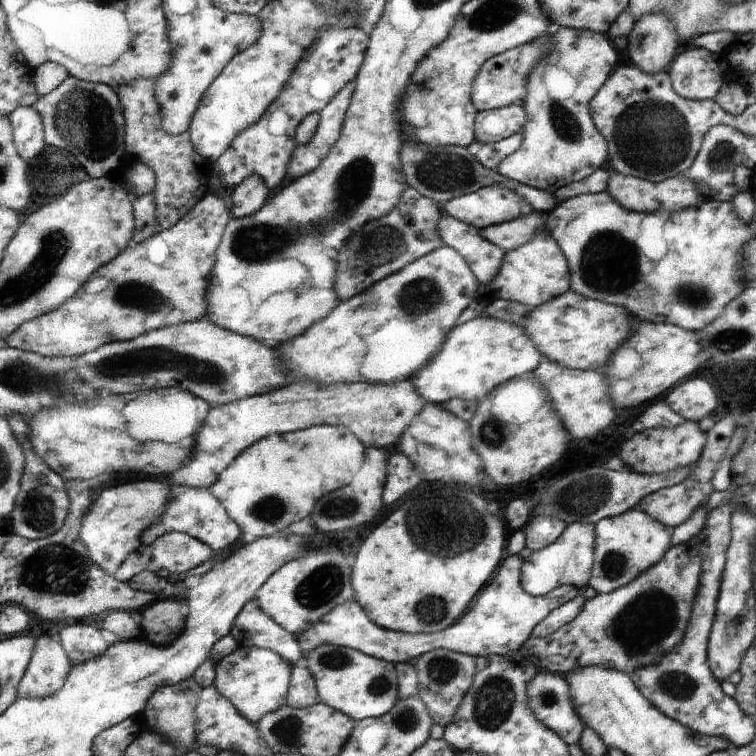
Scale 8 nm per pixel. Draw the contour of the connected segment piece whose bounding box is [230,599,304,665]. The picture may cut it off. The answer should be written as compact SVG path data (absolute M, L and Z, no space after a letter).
M256 599L245 604L236 618L230 635L240 647L258 647L278 653L290 664L303 663L304 653L297 637L258 608Z

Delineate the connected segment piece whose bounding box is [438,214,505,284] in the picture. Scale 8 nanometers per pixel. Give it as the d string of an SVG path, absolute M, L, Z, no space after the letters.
M448 214L441 215L438 223L438 233L441 234L442 240L446 246L457 249L465 260L469 263L469 267L476 273L478 280L482 284L490 284L501 272L501 266L504 262L505 251L498 245L492 244L486 237L481 235L481 231L469 224L456 220Z

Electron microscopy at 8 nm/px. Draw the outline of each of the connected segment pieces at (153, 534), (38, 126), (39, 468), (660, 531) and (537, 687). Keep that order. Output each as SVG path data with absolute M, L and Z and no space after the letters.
M172 484L170 490L171 494L169 495L166 512L158 520L158 524L153 524L145 532L142 537L144 545L150 545L160 539L162 535L172 531L186 533L188 536L196 538L196 540L204 541L213 550L224 550L240 538L241 527L209 489Z
M33 105L21 106L14 111L13 125L18 150L26 160L38 158L48 148L45 118Z
M14 414L9 416L8 422L18 438L18 442L25 446L26 450L26 474L22 483L22 492L18 496L18 504L14 514L11 516L9 523L12 527L13 534L20 535L30 540L45 539L57 532L60 532L70 516L72 508L72 498L66 490L65 478L56 472L48 462L34 448L34 442L30 438L32 434L32 424L26 420L26 416Z
M634 508L624 515L602 519L596 528L596 562L593 563L589 586L597 593L611 593L660 563L668 548L672 546L672 530L654 520L648 513Z
M537 673L529 683L529 705L542 724L549 725L562 740L569 745L576 745L584 734L585 721L578 716L576 705L572 699L569 681L557 673Z

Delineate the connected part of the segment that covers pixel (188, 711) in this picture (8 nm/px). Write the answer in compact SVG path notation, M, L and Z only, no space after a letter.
M190 678L184 682L179 682L176 686L165 686L155 692L150 699L149 707L144 712L147 717L148 730L173 740L174 745L182 746L184 750L194 750L197 747L195 738L196 714L194 714L194 708L198 704L198 693L201 690L201 685L193 678Z

